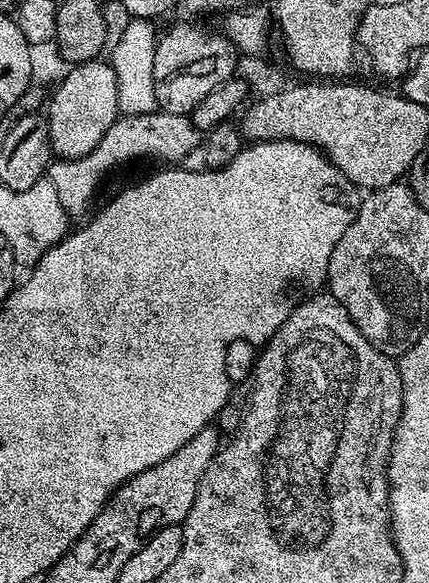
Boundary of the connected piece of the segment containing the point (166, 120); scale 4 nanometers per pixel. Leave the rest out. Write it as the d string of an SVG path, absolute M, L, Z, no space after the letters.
M156 110L147 114L120 115L113 126L102 135L101 142L85 156L77 159L56 159L47 170L46 179L53 183L62 209L75 218L85 211L97 186L107 172L141 158L161 158L163 162L178 163L202 145L203 134L188 115L169 114Z

